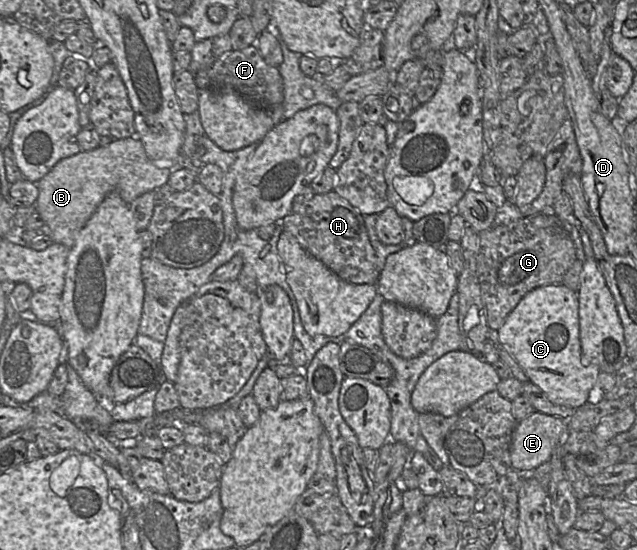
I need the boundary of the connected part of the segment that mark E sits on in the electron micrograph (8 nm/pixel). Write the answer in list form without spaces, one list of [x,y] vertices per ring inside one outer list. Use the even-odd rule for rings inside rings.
[[[533,412],[517,423],[511,438],[511,468],[521,474],[529,474],[551,458],[558,443],[568,434],[567,420]]]

